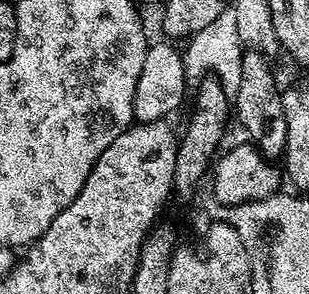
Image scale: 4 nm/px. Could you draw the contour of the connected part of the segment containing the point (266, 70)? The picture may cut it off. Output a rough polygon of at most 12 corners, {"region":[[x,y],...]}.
{"region":[[261,51],[242,57],[232,101],[245,138],[267,159],[286,154],[282,91]]}

